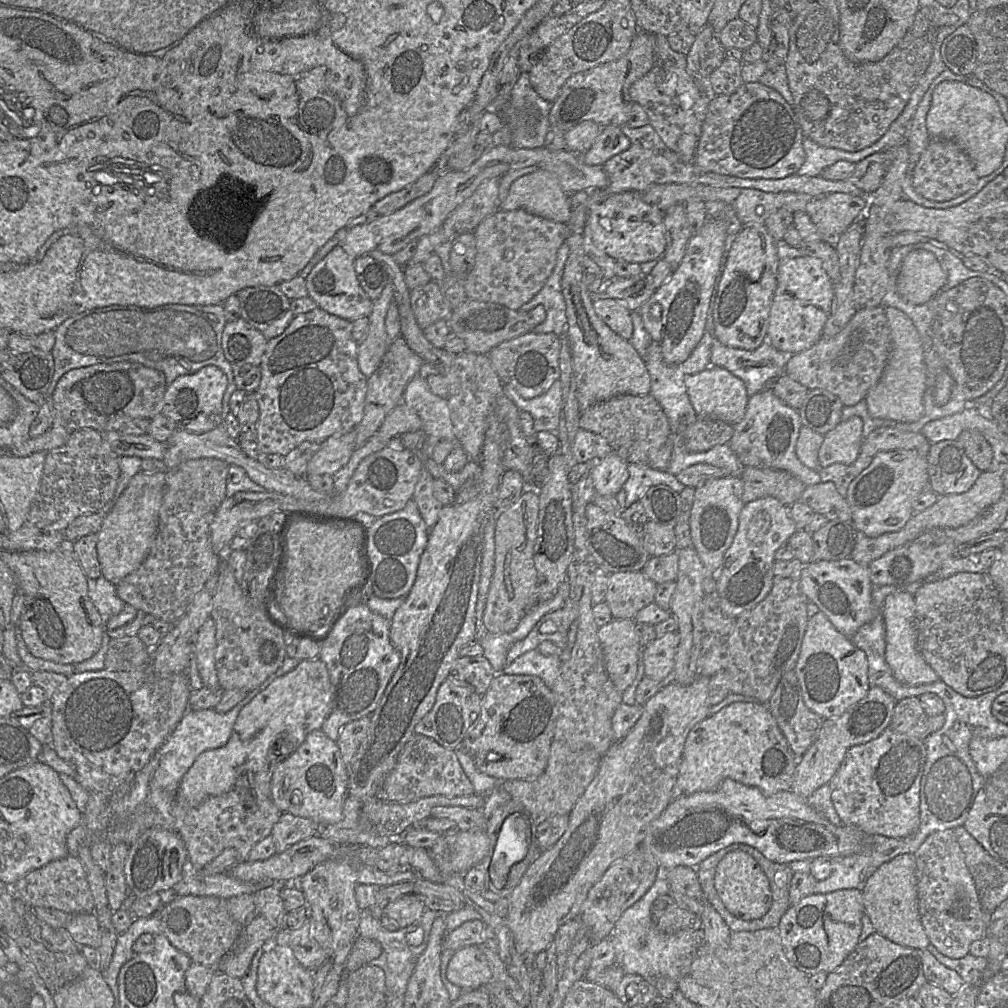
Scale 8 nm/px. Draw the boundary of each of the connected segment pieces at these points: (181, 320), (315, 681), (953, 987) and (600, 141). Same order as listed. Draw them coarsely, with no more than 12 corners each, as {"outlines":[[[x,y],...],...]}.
{"outlines":[[[223,304],[109,305],[54,330],[49,399],[64,374],[139,363],[167,385],[214,365]],[[301,660],[241,709],[175,800],[197,807],[281,760],[331,711],[326,664]],[[920,949],[927,983],[951,995],[965,984],[955,971]],[[603,126],[581,155],[589,166],[603,166],[627,150],[629,138],[620,126]]]}

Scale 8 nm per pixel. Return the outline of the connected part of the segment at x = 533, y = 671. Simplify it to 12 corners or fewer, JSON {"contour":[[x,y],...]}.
{"contour":[[530,650],[504,667],[509,675],[533,675],[553,687],[562,660]]}

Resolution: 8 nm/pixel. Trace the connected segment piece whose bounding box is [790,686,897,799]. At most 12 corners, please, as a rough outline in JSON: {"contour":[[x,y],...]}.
{"contour":[[873,686],[824,720],[790,791],[828,784],[850,747],[889,727],[896,703]]}

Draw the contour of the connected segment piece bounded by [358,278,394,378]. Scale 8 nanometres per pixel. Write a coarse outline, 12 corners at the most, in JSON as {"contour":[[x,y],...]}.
{"contour":[[389,278],[373,301],[369,330],[358,346],[367,378],[390,345],[385,319],[393,300]]}

